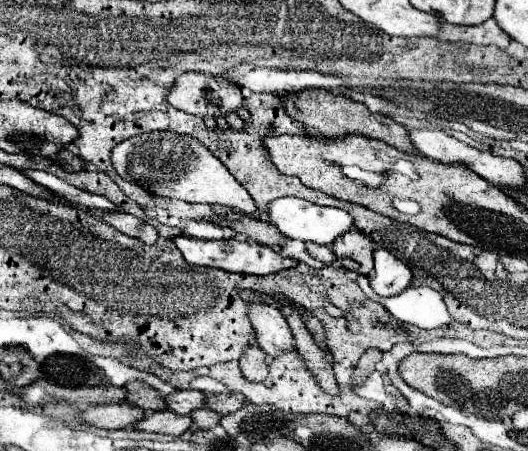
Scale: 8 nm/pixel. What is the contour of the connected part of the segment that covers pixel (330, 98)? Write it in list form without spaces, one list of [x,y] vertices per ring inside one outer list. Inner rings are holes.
[[[305,89],[301,93],[285,95],[285,109],[293,119],[301,121],[305,127],[309,127],[313,131],[319,131],[327,139],[339,139],[339,137],[347,137],[347,135],[363,135],[363,137],[379,139],[379,141],[403,151],[403,153],[419,155],[411,147],[411,139],[407,139],[407,129],[403,125],[395,123],[393,119],[389,119],[381,113],[369,113],[369,109],[363,103],[355,103],[343,95],[335,97],[331,91]]]

